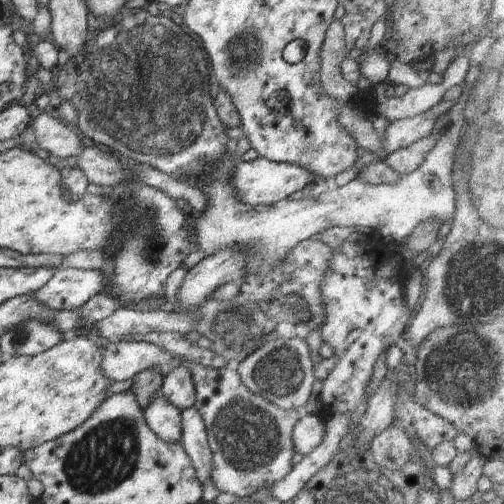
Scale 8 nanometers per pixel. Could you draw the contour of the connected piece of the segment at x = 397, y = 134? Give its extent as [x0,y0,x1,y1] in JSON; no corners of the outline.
[384,112,435,154]

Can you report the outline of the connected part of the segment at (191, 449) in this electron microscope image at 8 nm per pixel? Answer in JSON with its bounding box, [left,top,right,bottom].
[181,406,213,486]

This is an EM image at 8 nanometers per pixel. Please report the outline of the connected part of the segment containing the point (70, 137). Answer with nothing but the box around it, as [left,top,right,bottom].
[32,111,87,160]

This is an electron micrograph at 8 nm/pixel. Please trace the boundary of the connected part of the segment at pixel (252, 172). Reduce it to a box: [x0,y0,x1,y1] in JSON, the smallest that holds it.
[233,157,315,205]

